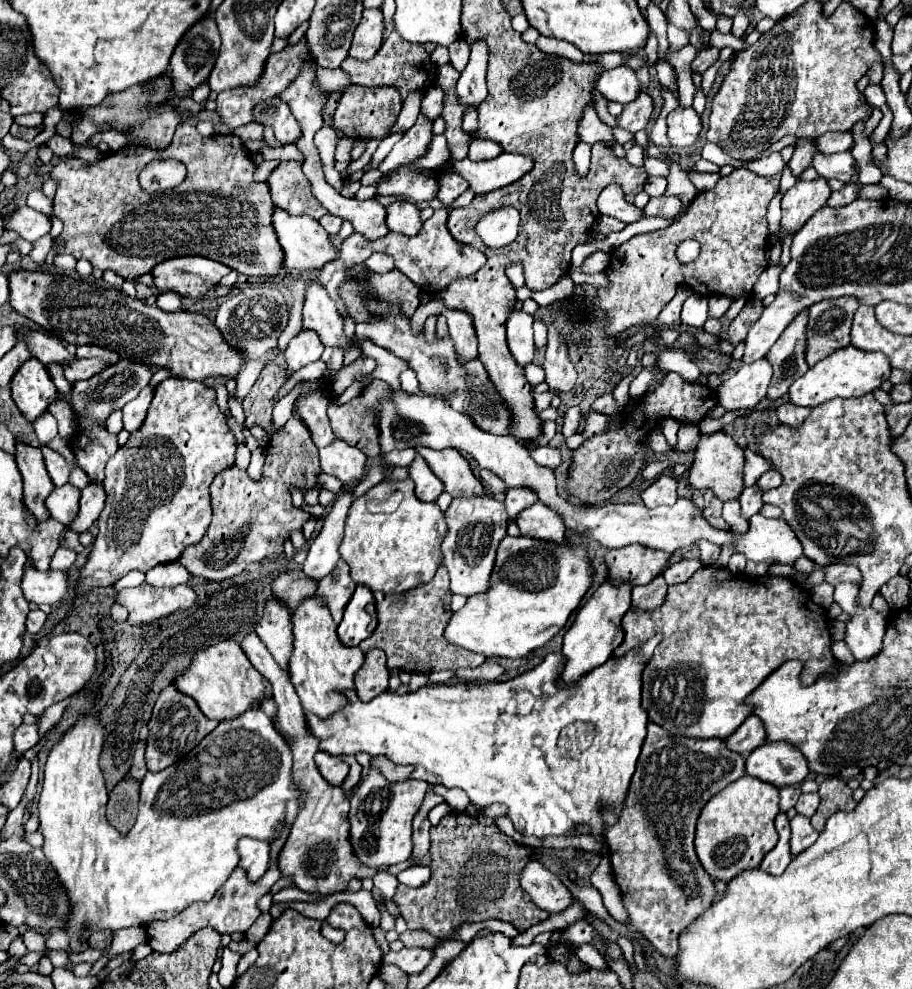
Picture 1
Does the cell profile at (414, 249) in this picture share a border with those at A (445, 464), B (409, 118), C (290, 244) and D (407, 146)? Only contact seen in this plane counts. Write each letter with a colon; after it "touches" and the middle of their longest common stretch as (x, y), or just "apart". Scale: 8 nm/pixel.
A: apart
B: apart
C: touches (332, 261)
D: apart

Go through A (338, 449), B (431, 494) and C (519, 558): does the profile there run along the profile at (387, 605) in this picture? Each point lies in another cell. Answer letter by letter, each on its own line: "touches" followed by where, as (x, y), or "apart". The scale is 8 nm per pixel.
A: apart
B: apart
C: touches (457, 644)

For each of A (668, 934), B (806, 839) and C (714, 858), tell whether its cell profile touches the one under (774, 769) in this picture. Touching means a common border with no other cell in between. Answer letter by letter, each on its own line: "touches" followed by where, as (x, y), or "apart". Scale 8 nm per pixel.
A: touches (744, 765)
B: apart
C: touches (762, 780)

